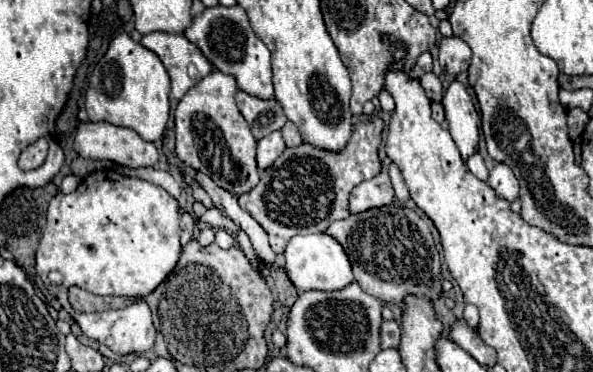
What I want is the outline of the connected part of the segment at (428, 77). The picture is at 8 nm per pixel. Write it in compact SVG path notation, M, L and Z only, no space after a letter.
M424 73L420 77L420 83L422 83L422 87L426 91L426 97L430 101L434 101L434 103L442 101L442 83L440 83L440 79L434 73Z

